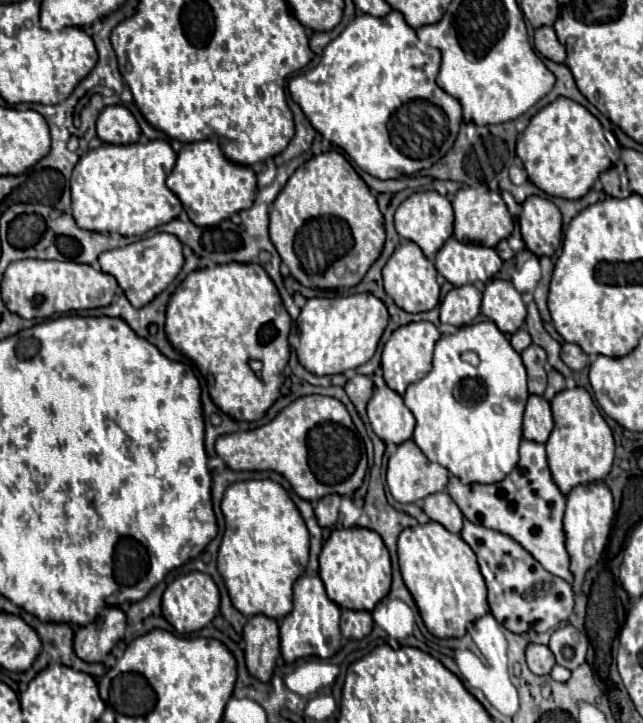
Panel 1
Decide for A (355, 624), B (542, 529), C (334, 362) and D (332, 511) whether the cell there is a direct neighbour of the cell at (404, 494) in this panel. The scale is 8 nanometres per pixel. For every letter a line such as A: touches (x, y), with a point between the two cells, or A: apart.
A: apart
B: touches (447, 482)
C: apart
D: apart

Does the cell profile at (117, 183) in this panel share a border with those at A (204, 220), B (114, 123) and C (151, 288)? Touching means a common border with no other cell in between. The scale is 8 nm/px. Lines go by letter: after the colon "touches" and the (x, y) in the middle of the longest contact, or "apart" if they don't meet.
A: touches (170, 189)
B: touches (120, 144)
C: touches (150, 232)

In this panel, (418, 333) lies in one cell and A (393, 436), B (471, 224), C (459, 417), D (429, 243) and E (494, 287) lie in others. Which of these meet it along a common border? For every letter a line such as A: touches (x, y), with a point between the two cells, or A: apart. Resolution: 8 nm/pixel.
A: touches (394, 390)
B: apart
C: touches (430, 368)
D: apart
E: apart

